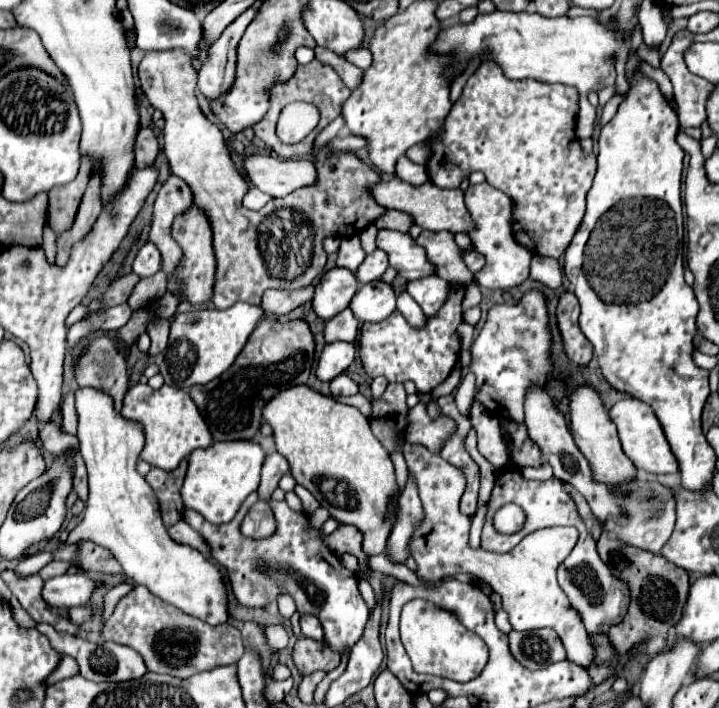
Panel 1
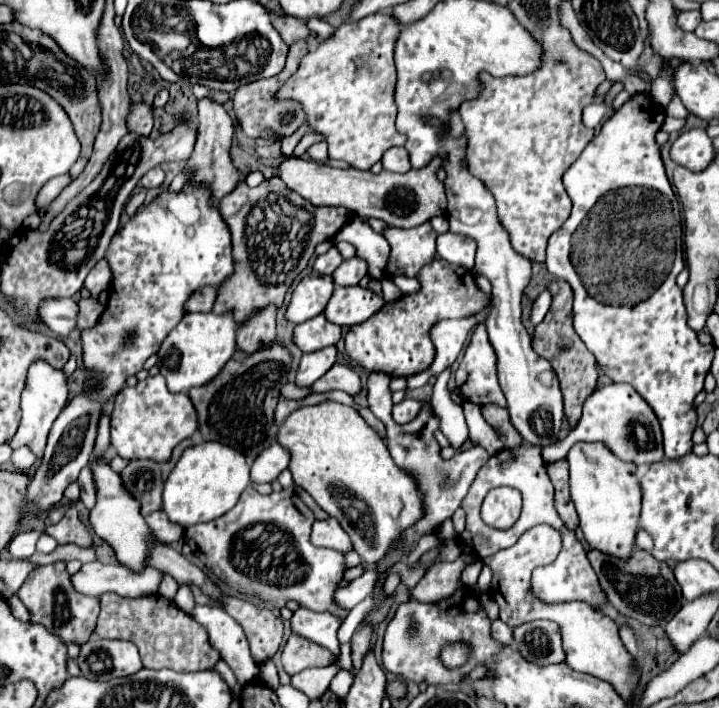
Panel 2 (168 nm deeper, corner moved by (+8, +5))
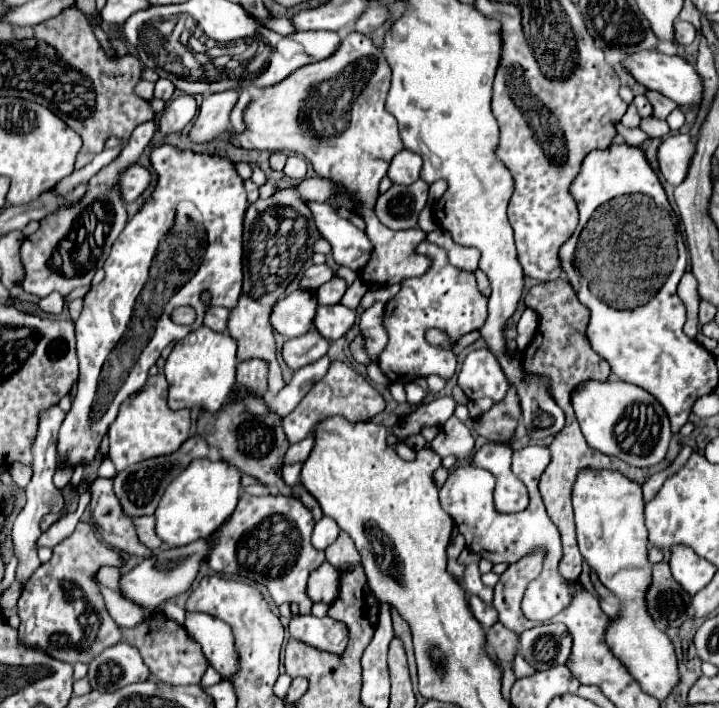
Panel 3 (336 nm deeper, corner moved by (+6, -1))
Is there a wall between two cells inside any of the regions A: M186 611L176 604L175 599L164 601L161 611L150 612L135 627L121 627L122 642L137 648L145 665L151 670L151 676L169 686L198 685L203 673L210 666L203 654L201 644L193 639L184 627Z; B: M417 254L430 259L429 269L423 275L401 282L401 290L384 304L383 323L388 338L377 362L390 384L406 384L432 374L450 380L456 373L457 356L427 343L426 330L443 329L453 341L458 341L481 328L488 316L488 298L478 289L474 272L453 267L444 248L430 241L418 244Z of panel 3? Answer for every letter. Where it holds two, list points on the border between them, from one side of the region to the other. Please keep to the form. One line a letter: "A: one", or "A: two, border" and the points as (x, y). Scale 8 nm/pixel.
A: two, border (161, 611), (172, 618), (183, 624)
B: one

